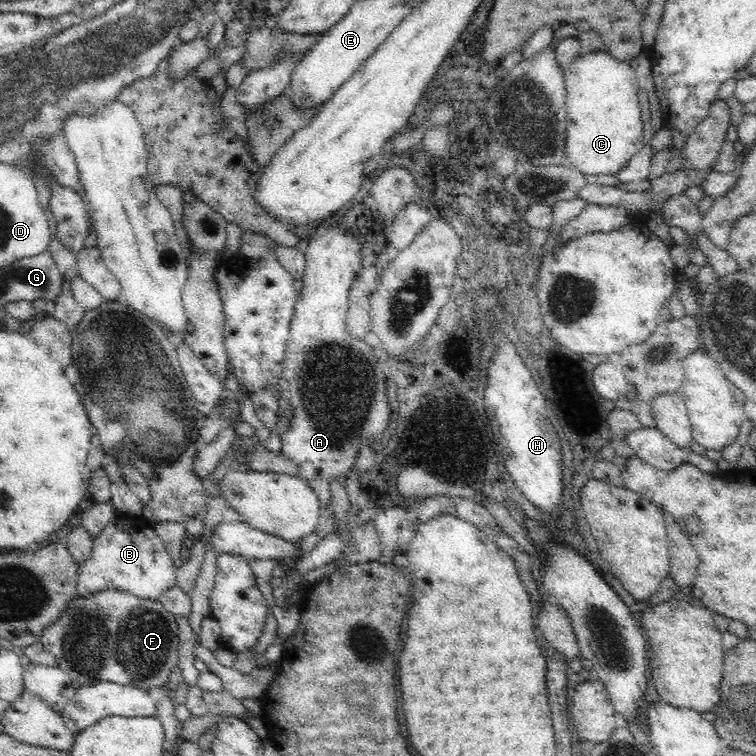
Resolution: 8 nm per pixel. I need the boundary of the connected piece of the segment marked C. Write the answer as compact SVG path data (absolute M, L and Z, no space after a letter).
M605 49L584 53L563 71L566 89L565 155L569 165L584 174L616 174L642 148L642 119L638 101L639 85L628 62L614 58Z

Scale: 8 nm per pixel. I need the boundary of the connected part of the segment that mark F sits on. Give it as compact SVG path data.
M107 588L85 597L77 594L60 618L41 632L39 641L79 686L108 681L121 685L135 684L149 691L150 688L165 686L170 672L179 662L179 628L174 616L159 600L142 599L126 591Z

